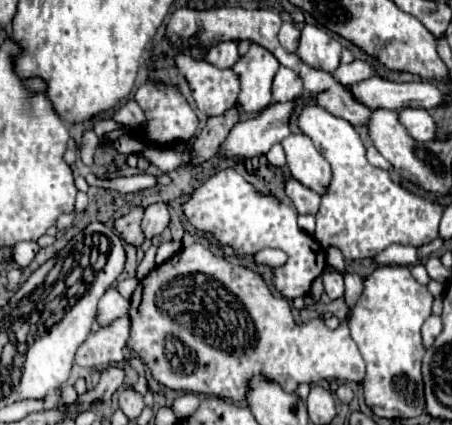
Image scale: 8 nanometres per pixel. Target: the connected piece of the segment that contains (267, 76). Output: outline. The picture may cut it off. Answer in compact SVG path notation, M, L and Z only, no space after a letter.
M252 44L248 54L234 64L232 70L240 76L240 112L260 112L272 102L270 86L278 68L280 64L272 52L260 44Z

